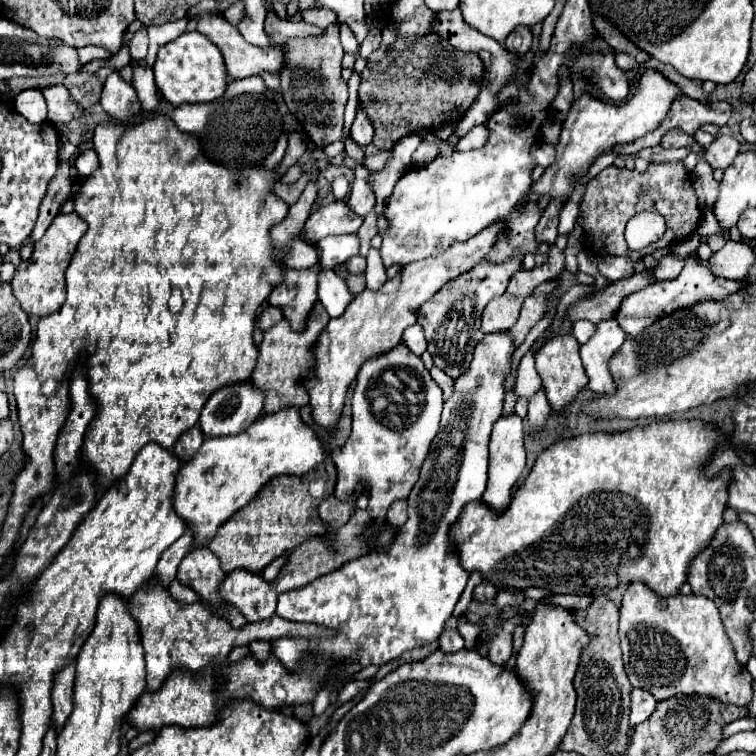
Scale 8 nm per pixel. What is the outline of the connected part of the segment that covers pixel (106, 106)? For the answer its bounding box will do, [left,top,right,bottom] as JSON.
[100,71,142,123]

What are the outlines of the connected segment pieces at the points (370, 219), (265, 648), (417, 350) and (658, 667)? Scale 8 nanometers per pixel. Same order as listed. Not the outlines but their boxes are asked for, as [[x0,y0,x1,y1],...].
[[358,209,378,257],[250,641,270,663],[402,325,426,355],[620,583,752,705]]

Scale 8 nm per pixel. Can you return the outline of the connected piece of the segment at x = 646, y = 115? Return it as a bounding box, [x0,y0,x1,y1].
[534,71,682,195]

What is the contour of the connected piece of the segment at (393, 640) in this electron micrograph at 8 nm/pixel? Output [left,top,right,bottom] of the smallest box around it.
[272,333,512,689]

